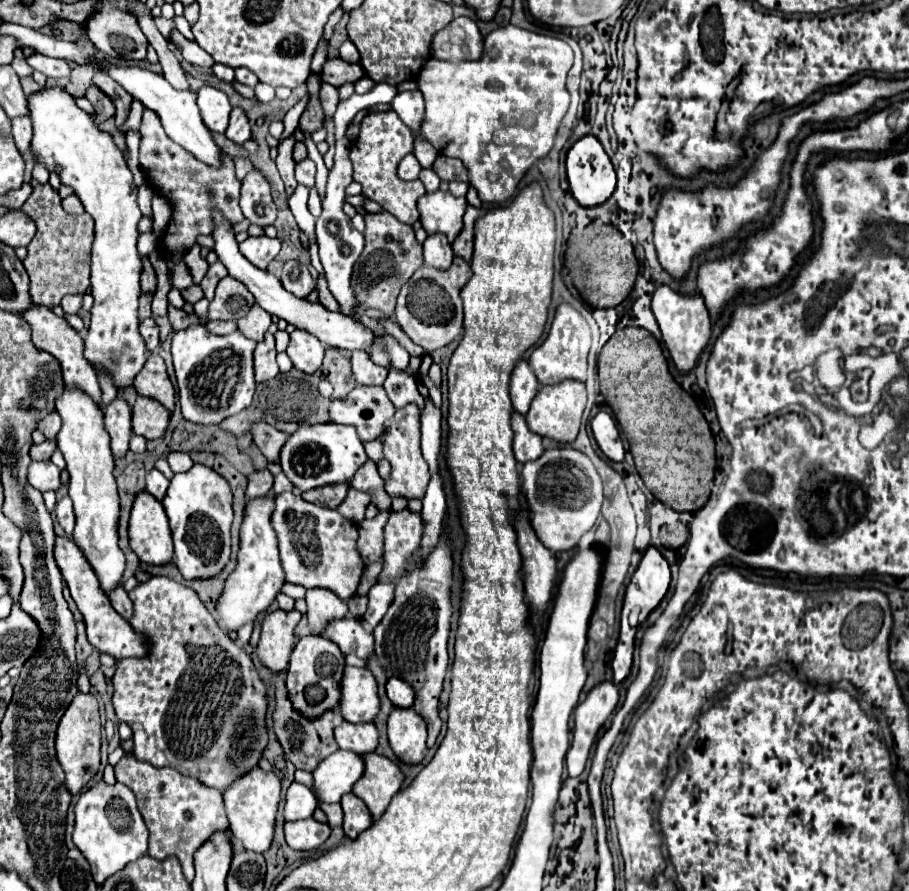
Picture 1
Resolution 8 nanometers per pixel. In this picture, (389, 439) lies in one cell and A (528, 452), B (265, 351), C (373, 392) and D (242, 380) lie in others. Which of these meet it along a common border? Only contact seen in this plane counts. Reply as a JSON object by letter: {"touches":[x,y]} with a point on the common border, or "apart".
{"A":"apart","B":"apart","C":{"touches":[383,429]},"D":"apart"}

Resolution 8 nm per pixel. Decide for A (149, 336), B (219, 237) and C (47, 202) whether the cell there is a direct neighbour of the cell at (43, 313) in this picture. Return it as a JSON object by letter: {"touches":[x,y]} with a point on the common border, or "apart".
{"A":"apart","B":"apart","C":{"touches":[42,305]}}

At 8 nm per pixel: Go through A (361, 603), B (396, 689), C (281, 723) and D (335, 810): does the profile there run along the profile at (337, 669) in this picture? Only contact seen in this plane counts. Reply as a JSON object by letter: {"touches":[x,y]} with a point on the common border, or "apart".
{"A":"apart","B":"apart","C":{"touches":[295,708]},"D":"apart"}

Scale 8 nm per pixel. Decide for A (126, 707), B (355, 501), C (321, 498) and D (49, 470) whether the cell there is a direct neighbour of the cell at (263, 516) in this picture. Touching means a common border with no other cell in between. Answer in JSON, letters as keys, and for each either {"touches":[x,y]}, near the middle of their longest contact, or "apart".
{"A":{"touches":[220,623]},"B":"apart","C":"apart","D":"apart"}

